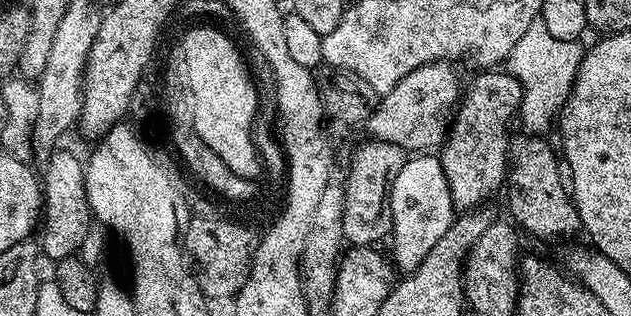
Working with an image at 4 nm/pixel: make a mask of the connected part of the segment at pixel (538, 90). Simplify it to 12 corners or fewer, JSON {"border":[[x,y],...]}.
{"border":[[540,19],[515,42],[519,120],[549,134],[586,49]]}

